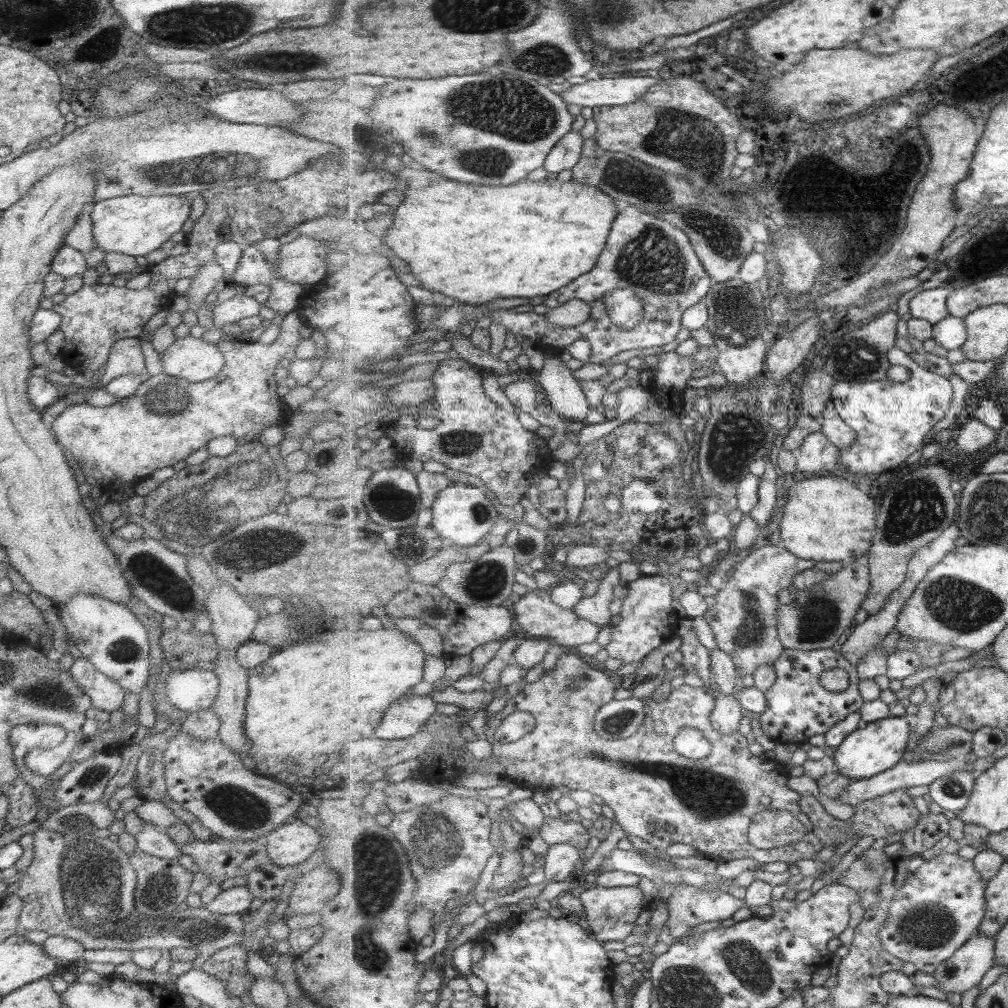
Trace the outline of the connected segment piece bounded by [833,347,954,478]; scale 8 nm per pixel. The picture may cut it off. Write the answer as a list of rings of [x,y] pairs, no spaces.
[[[894,348],[890,354],[894,366],[906,366],[911,371],[905,382],[892,379],[869,383],[838,382],[833,390],[833,401],[842,418],[859,434],[856,442],[841,449],[843,470],[856,476],[877,477],[897,470],[904,462],[926,447],[926,436],[948,416],[952,410],[954,386],[941,374],[920,366],[908,352]]]

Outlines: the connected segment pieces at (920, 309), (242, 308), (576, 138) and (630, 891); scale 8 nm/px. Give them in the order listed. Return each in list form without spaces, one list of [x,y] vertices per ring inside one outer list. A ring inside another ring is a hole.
[[[937,287],[918,293],[910,302],[911,314],[914,318],[924,319],[937,325],[951,315],[949,296],[952,291]]]
[[[235,295],[221,302],[211,303],[213,307],[213,324],[216,330],[222,330],[225,324],[234,324],[242,319],[258,315],[262,303],[250,296]]]
[[[580,131],[570,132],[550,153],[545,164],[547,172],[560,174],[564,170],[574,171],[576,165],[581,161],[586,141]]]
[[[589,886],[581,898],[589,914],[588,925],[594,931],[594,936],[604,942],[614,942],[614,940],[624,942],[626,938],[630,938],[636,930],[636,922],[638,922],[640,914],[647,906],[646,894],[638,886],[618,888]]]

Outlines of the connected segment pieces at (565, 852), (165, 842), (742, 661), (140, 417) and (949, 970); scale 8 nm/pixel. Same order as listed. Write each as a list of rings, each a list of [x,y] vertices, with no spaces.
[[[568,843],[551,845],[547,858],[546,880],[569,881],[581,868],[583,851]]]
[[[142,824],[142,830],[134,836],[137,842],[137,849],[145,854],[166,858],[177,859],[181,855],[181,848],[176,844],[164,830],[154,825]]]
[[[782,541],[778,545],[768,545],[761,549],[754,549],[737,561],[737,569],[729,581],[720,589],[717,604],[705,614],[716,633],[719,648],[734,657],[741,677],[748,674],[755,675],[763,664],[774,665],[787,649],[778,637],[778,610],[780,610],[780,592],[793,586],[798,574],[804,570],[814,570],[819,560],[806,560],[796,556]]]
[[[294,310],[284,315],[280,335],[272,344],[240,342],[238,338],[232,342],[220,340],[216,348],[225,356],[225,365],[214,378],[191,383],[163,372],[148,377],[137,393],[127,397],[127,401],[97,407],[82,400],[67,406],[55,419],[48,420],[51,430],[57,441],[72,453],[81,472],[111,492],[118,491],[124,484],[135,485],[140,478],[151,477],[158,468],[173,467],[177,462],[185,461],[193,452],[206,447],[213,438],[233,436],[240,445],[254,441],[267,426],[284,425],[288,419],[289,415],[281,408],[281,397],[276,391],[280,385],[276,372],[279,360],[295,358],[296,348],[302,340],[299,330],[303,323],[298,310]]]
[[[978,934],[972,940],[969,940],[964,947],[958,950],[954,957],[937,966],[935,975],[937,981],[941,982],[939,984],[941,986],[940,989],[946,993],[954,992],[955,990],[962,994],[972,990],[972,988],[976,988],[978,984],[982,984],[984,976],[996,965],[997,946],[997,936]]]

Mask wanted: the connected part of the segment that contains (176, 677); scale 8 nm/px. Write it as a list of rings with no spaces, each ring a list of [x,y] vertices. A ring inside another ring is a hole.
[[[175,670],[166,679],[166,700],[189,714],[212,707],[219,694],[220,680],[212,670]]]

